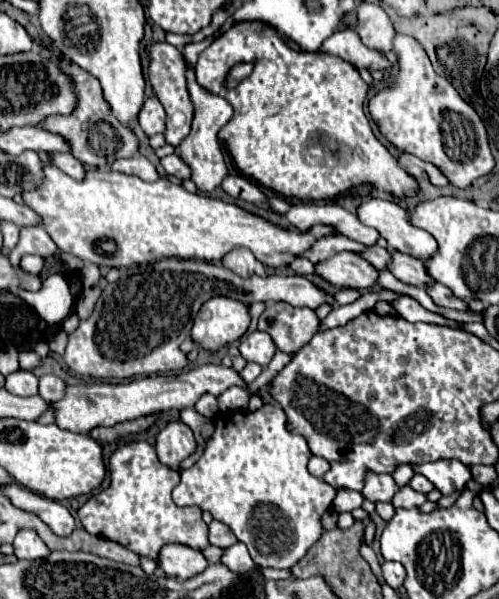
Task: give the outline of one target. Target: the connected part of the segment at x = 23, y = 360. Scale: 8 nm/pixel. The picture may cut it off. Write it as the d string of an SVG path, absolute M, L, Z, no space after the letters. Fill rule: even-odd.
M34 351L20 353L20 367L22 369L32 369L32 367L38 367L38 365L40 365L40 357Z

